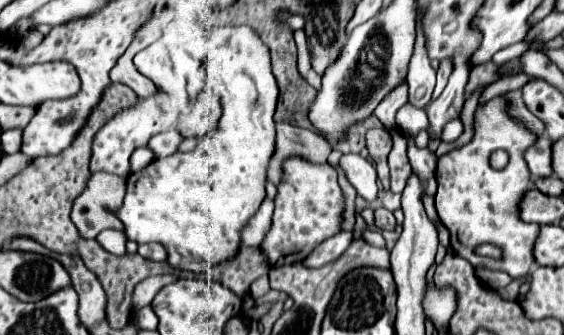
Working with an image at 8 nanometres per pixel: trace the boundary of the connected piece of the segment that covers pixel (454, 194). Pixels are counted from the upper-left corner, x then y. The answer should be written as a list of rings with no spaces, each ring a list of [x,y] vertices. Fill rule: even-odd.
[[[494,98],[486,106],[480,106],[476,110],[474,130],[476,132],[470,144],[438,158],[436,210],[442,224],[450,230],[450,246],[458,256],[466,258],[472,266],[504,270],[512,278],[520,278],[526,276],[530,272],[530,266],[534,264],[532,244],[540,228],[536,224],[526,224],[518,218],[520,198],[526,190],[534,186],[532,174],[522,156],[524,150],[534,144],[536,136],[506,116],[502,98]],[[494,150],[506,150],[510,154],[510,160],[502,170],[494,170],[490,166],[490,154]],[[484,242],[502,248],[502,258],[480,258],[474,248]]]

